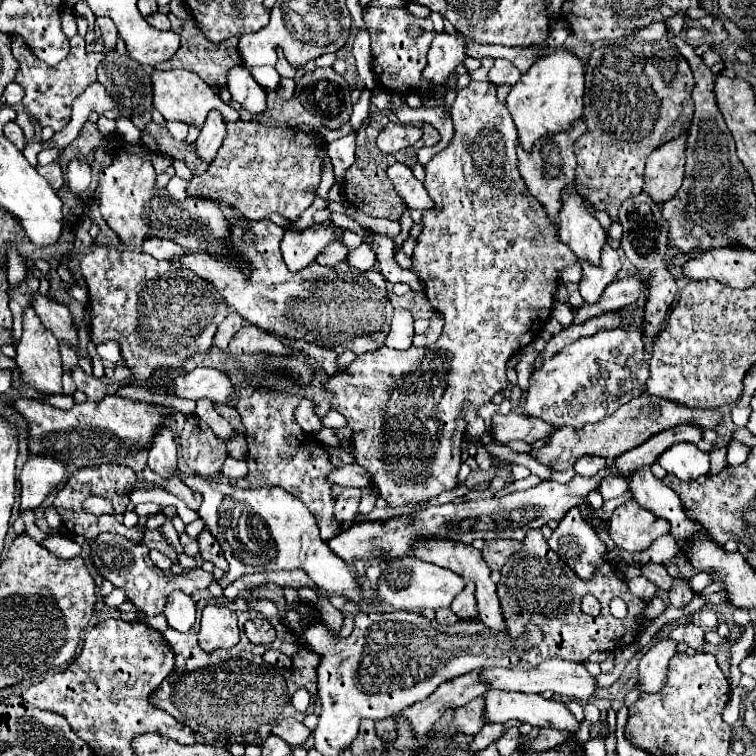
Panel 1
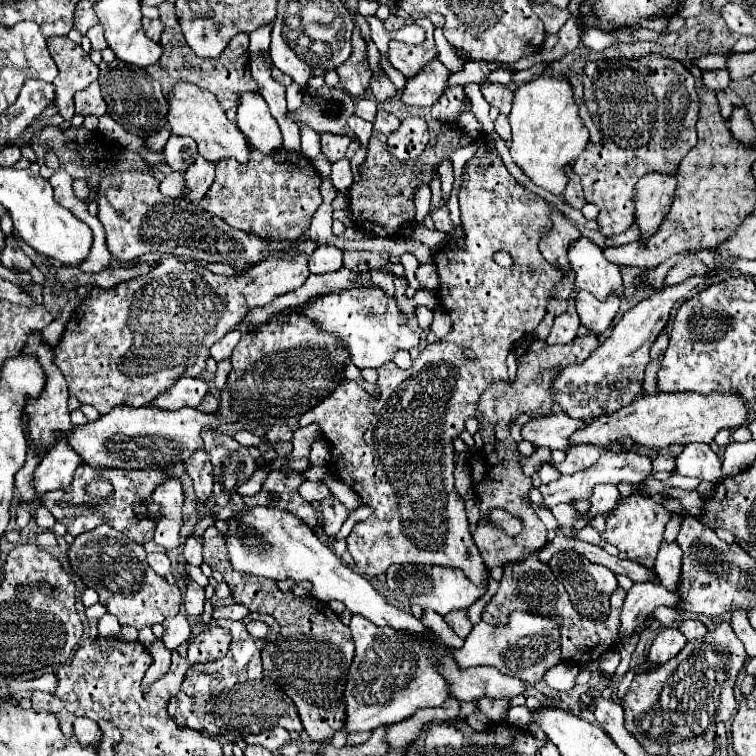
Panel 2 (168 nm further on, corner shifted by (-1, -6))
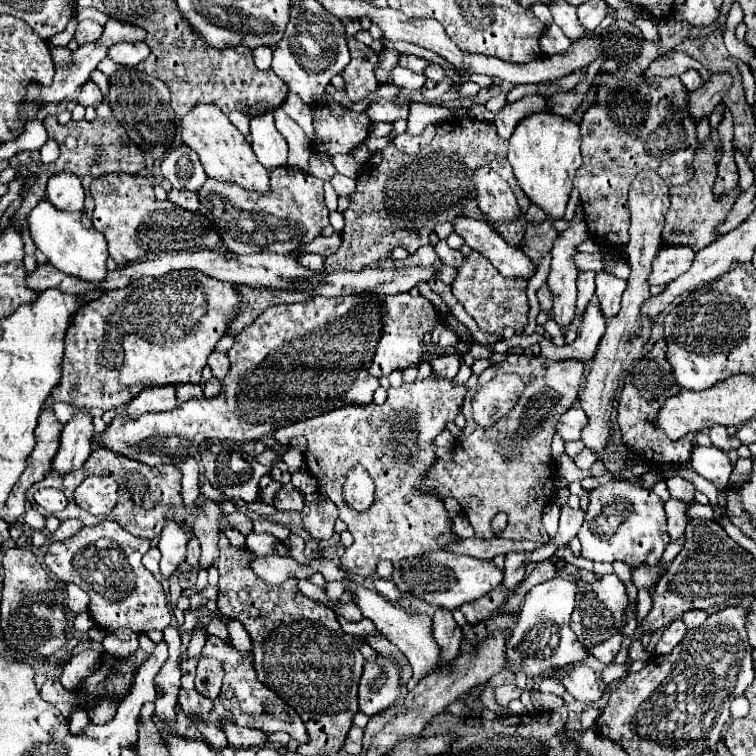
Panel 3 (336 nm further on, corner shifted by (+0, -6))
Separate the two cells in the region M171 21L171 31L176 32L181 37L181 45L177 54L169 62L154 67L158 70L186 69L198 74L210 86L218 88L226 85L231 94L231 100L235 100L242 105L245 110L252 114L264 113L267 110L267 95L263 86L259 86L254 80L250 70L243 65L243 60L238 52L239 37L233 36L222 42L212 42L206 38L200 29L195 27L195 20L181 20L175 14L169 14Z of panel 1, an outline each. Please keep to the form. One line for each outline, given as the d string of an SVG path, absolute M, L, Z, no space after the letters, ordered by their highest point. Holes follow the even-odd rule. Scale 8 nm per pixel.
M172 13L169 14L169 20L171 21L171 31L176 32L181 37L181 45L172 60L154 68L158 70L191 70L210 86L218 88L219 86L227 85L227 70L230 70L230 67L237 66L237 64L243 64L237 49L239 37L233 36L227 40L222 40L222 42L212 42L209 38L206 38L200 29L195 27L195 20L181 20Z
M237 64L227 70L227 85L231 100L242 105L252 114L264 113L267 110L267 95L263 86L254 80L246 65Z

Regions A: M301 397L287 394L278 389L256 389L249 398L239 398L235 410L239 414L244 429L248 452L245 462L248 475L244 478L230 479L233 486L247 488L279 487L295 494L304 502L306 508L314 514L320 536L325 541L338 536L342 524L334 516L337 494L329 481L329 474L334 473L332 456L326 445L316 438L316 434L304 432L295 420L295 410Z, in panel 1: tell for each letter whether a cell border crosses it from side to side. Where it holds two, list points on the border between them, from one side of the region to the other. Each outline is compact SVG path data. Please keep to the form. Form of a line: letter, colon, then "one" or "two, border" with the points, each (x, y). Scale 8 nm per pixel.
A: one

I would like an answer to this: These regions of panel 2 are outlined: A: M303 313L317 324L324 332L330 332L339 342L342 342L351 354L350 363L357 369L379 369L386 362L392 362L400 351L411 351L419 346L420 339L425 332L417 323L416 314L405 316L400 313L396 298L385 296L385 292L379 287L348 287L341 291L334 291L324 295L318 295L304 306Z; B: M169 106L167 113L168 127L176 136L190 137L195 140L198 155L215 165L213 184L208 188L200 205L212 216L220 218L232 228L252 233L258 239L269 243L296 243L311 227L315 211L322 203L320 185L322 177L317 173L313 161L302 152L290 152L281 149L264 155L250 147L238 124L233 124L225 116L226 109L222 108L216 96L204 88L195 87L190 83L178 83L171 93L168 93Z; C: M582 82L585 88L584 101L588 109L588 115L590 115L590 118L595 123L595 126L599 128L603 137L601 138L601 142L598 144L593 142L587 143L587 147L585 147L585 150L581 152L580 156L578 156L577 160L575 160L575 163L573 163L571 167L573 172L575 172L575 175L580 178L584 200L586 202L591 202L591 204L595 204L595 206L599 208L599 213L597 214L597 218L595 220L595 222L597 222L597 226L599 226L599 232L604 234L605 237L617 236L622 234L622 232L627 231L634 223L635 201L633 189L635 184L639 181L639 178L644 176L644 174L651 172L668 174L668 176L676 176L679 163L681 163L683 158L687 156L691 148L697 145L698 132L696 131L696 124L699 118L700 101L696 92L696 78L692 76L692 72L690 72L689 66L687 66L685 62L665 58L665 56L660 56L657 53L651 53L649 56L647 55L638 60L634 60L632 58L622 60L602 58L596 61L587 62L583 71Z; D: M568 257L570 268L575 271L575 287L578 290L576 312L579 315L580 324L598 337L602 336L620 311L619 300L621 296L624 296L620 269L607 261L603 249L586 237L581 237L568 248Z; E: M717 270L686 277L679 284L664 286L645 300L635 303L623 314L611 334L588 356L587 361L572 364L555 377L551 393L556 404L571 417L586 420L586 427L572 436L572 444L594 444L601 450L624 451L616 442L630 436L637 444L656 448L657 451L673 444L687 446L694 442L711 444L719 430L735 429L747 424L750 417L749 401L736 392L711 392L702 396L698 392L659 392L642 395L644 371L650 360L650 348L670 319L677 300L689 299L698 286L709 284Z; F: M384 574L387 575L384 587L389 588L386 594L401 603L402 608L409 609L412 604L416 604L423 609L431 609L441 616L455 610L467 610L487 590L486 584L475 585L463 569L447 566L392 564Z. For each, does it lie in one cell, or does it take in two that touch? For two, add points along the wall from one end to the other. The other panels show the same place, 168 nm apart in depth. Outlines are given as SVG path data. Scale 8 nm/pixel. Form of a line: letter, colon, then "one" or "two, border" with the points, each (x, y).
A: one
B: two, border (250, 147), (247, 163), (238, 163), (233, 158), (226, 158), (220, 160), (216, 165)
C: one
D: two, border (578, 291), (588, 291), (599, 300), (606, 299), (614, 294), (619, 298)
E: two, border (641, 395), (626, 406), (608, 415), (599, 415), (589, 422)
F: one

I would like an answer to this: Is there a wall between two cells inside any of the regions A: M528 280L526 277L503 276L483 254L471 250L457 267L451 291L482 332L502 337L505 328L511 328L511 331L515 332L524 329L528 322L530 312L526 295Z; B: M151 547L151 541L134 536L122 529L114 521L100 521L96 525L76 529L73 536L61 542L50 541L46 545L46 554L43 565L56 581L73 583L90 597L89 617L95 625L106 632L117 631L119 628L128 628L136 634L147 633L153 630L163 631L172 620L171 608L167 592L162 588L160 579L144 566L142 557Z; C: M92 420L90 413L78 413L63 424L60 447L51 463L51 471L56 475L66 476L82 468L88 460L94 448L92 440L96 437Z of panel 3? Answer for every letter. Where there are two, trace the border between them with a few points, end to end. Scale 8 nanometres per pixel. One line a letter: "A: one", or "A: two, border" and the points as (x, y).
A: one
B: one
C: one

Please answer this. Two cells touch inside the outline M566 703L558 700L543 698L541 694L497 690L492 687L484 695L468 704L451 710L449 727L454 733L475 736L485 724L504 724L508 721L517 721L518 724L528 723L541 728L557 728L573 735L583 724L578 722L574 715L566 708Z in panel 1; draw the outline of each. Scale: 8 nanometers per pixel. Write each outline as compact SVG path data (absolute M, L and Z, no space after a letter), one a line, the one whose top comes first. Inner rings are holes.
M492 687L481 696L483 699L482 720L485 724L504 724L508 721L517 721L518 724L528 723L541 728L557 728L557 730L567 731L573 735L583 724L578 722L574 715L566 708L566 703L558 700L543 698L541 694L523 692L513 692L497 690Z
M479 697L471 700L468 704L451 710L449 727L454 733L475 736L483 728L482 712L483 699Z

